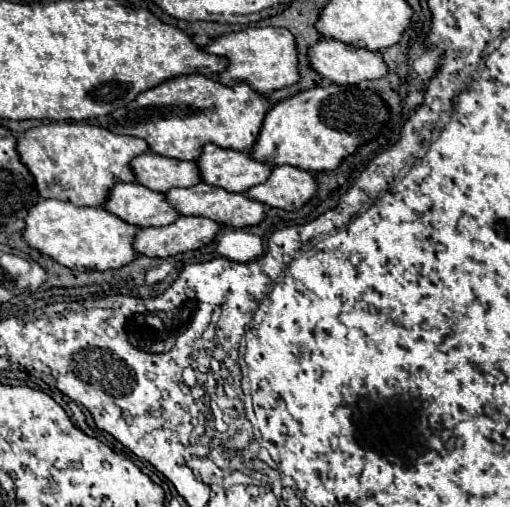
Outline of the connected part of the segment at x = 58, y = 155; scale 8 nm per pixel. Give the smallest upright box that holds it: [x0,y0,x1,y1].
[17,123,147,207]

